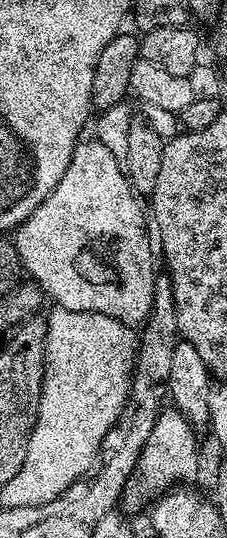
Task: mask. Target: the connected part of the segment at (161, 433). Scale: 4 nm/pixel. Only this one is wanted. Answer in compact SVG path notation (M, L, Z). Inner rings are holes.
M166 407L158 414L154 420L152 435L148 435L148 443L144 443L144 451L140 451L138 468L126 480L122 492L120 505L127 514L134 513L141 507L142 497L154 499L179 483L190 483L198 469L198 437L194 433L197 433L195 426L186 420L179 409Z

